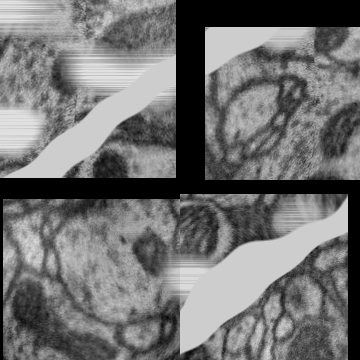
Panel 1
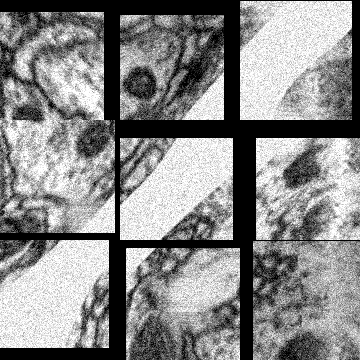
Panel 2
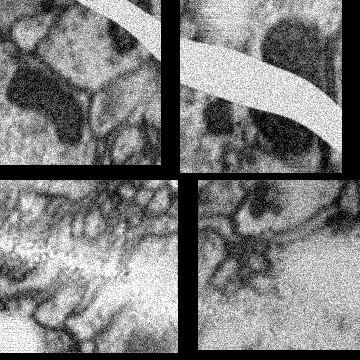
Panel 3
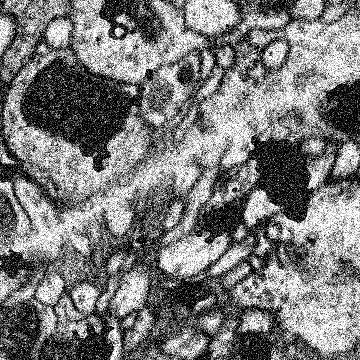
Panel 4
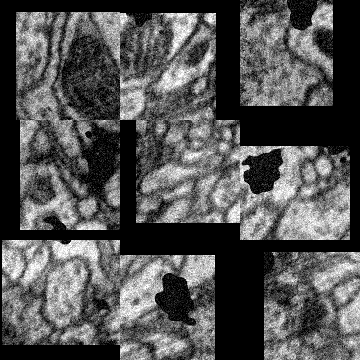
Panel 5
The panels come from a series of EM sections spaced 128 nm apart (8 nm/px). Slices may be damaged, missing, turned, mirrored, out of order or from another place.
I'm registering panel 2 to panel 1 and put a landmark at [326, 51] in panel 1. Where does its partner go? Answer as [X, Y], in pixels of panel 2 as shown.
[314, 230]

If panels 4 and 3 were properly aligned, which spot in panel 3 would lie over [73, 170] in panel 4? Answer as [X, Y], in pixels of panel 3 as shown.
[57, 149]

